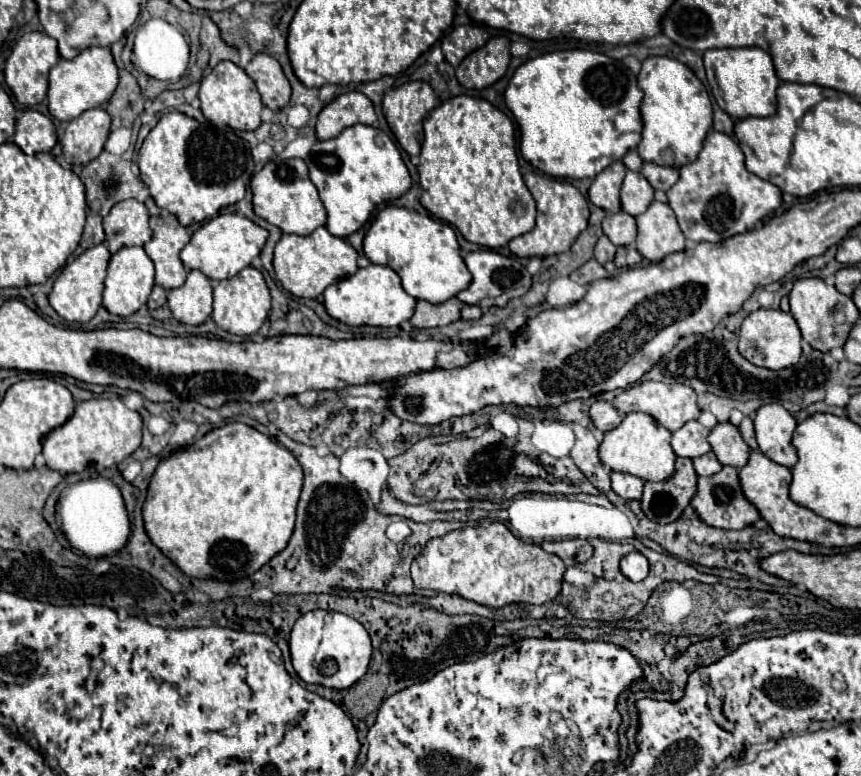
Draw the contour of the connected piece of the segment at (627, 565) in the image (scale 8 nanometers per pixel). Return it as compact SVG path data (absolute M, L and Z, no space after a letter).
M631 552L621 562L621 574L633 582L641 582L649 574L649 562L641 552Z

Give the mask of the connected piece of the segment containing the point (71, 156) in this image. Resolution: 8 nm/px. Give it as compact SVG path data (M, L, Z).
M91 108L79 118L71 120L63 138L63 156L71 164L87 164L95 160L109 136L111 116L103 108Z

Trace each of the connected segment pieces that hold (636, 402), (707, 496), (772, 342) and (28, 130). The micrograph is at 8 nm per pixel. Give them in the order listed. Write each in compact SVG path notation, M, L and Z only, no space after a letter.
M639 382L629 386L627 390L623 390L615 400L613 406L621 412L621 414L629 414L629 412L645 412L651 414L661 426L665 426L667 430L675 432L679 430L685 422L689 420L697 420L701 414L701 408L697 404L697 394L695 390L691 390L691 386L685 384L663 384L663 382Z
M723 466L721 472L711 476L711 478L699 478L697 494L691 500L691 506L695 508L695 512L699 514L699 518L703 522L707 522L709 526L715 526L715 528L741 530L741 528L747 528L761 518L759 510L745 498L743 490L741 490L739 470L733 466Z
M759 308L759 310L751 312L741 324L739 352L751 364L761 366L761 368L769 368L769 370L789 368L789 366L797 364L801 358L801 330L791 314L785 314L781 310Z
M25 110L17 120L15 144L25 150L25 154L51 152L57 144L57 130L51 118L37 110Z

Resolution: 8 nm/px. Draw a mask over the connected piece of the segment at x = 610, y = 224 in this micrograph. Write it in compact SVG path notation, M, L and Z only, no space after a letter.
M627 212L609 214L603 220L603 232L607 234L607 238L615 246L635 244L635 238L637 238L637 222L635 222L635 216L627 214Z

